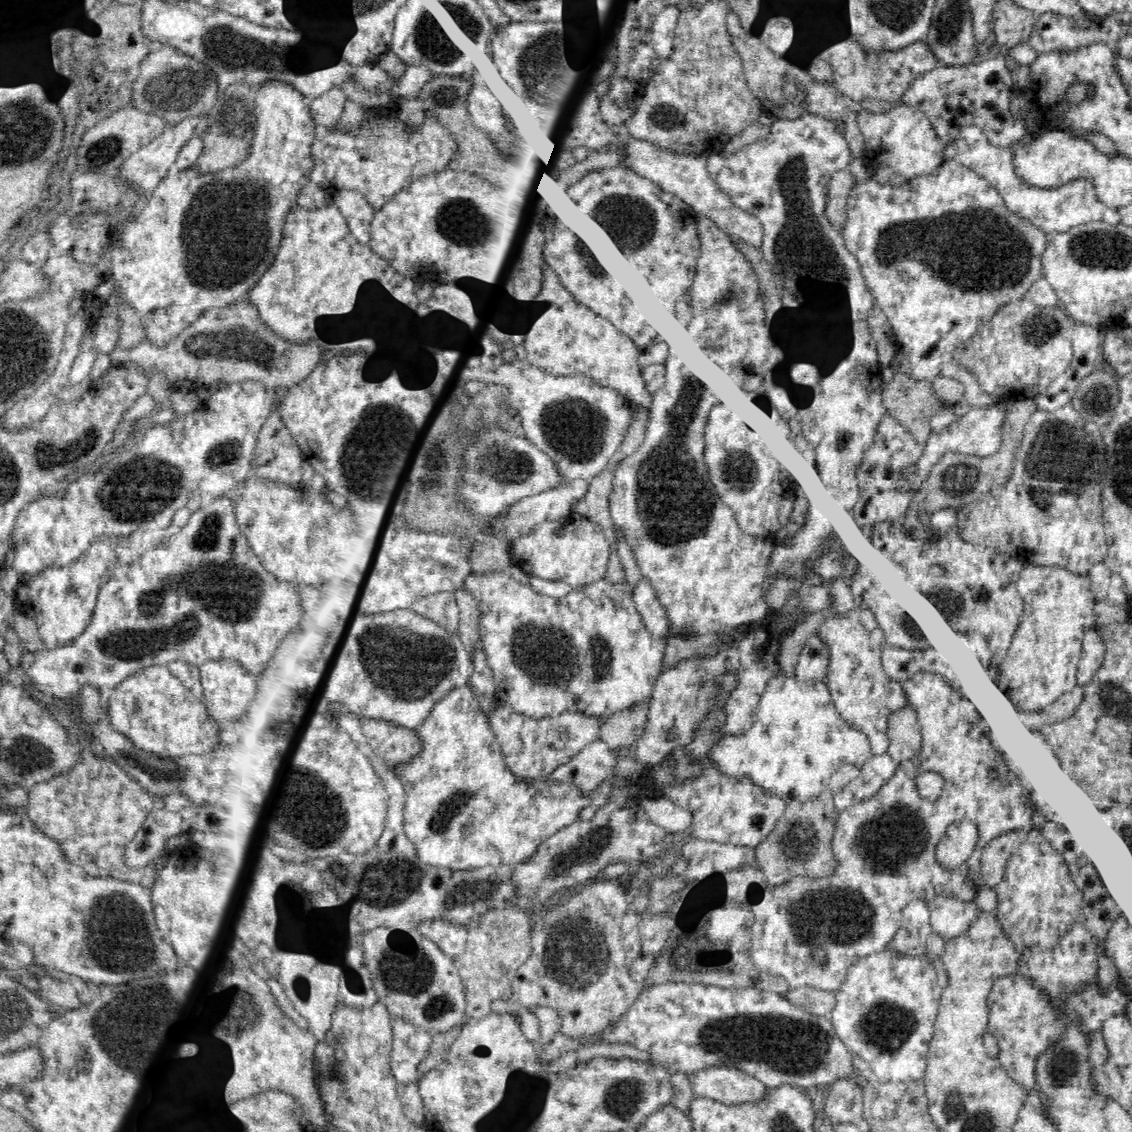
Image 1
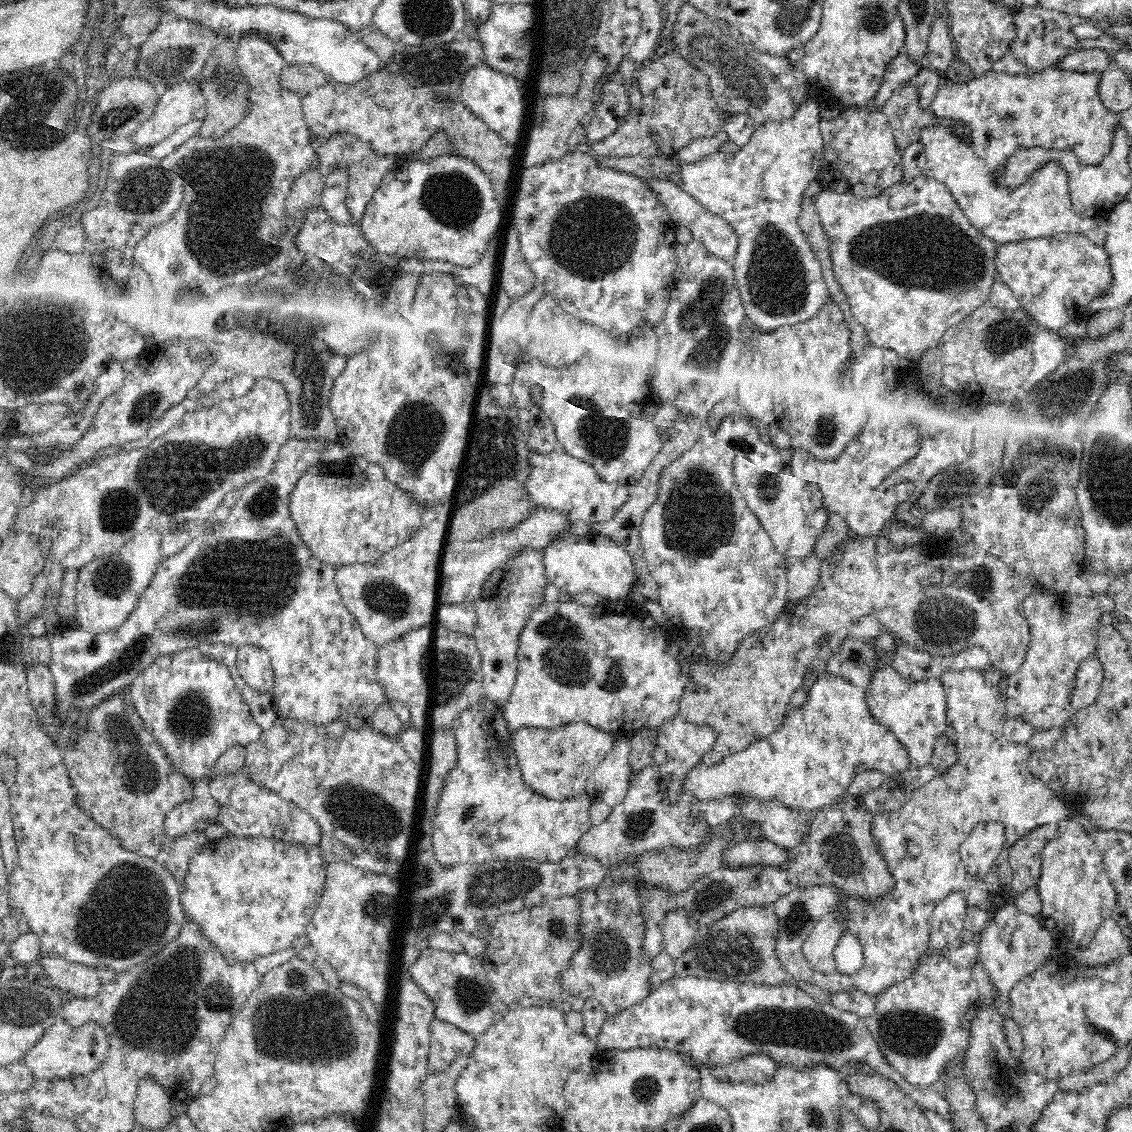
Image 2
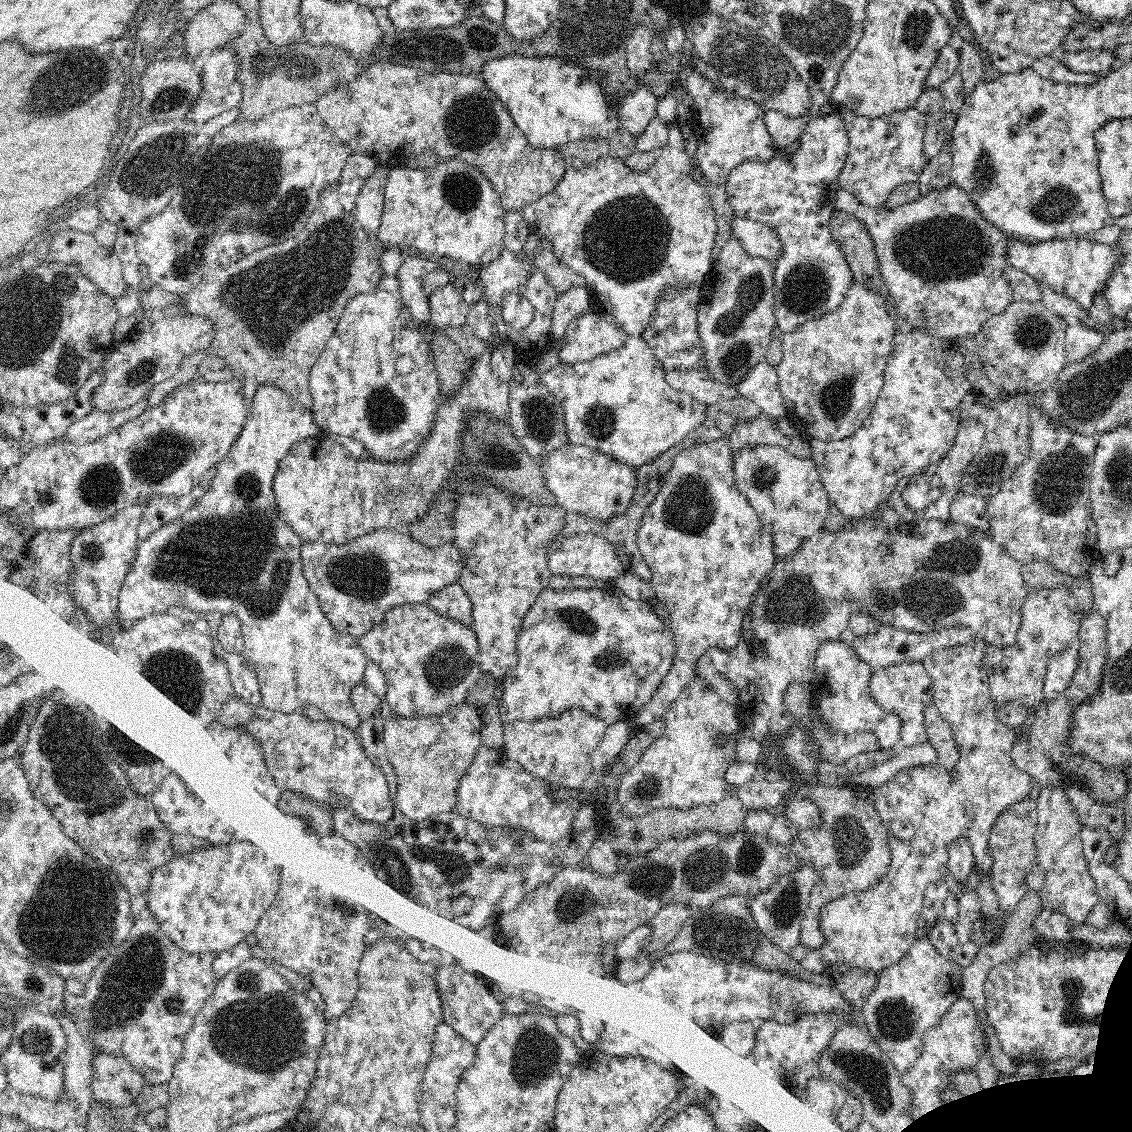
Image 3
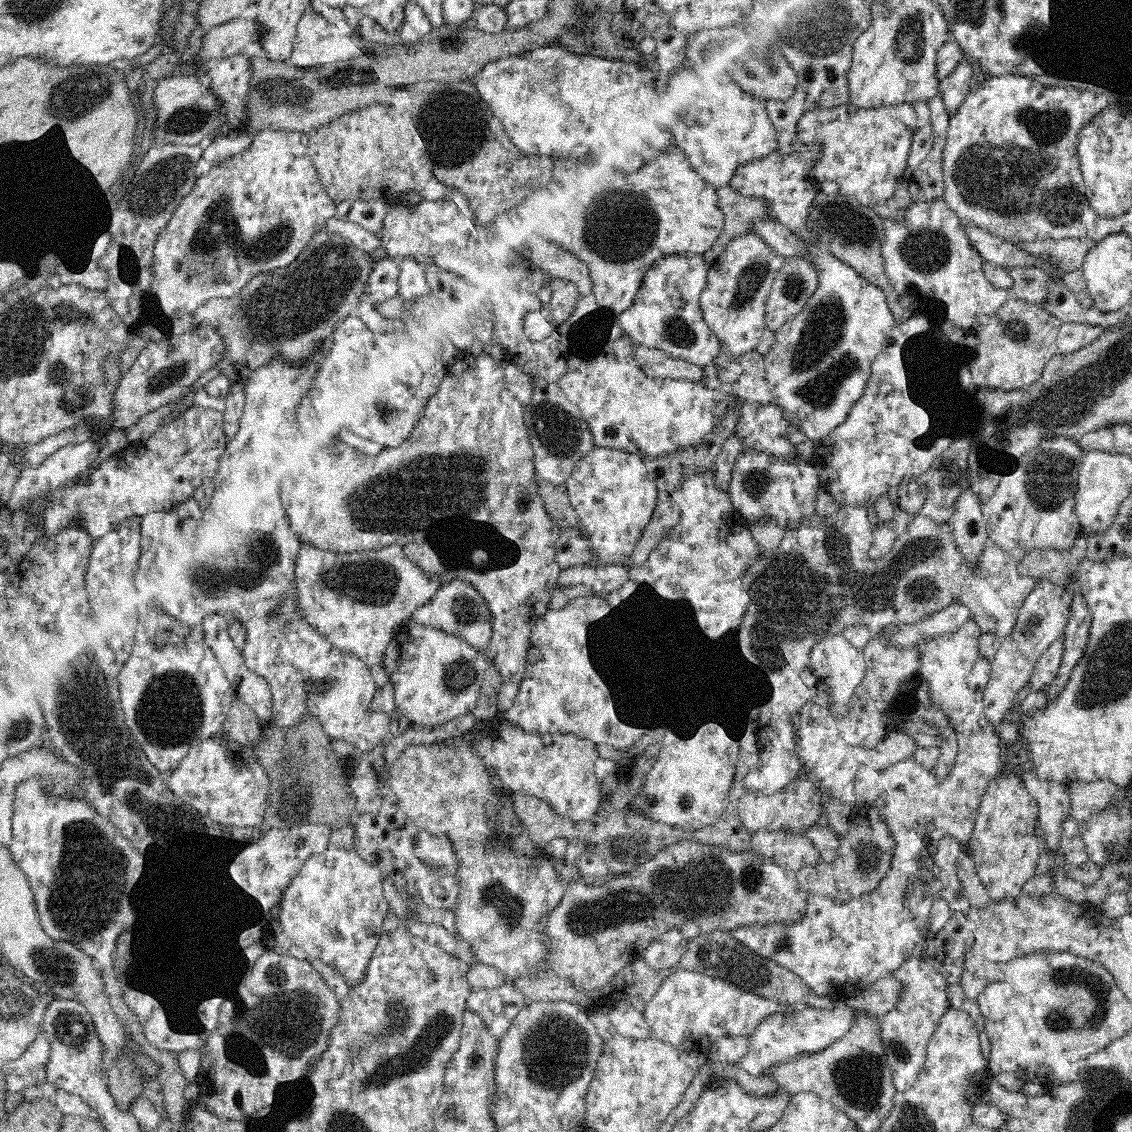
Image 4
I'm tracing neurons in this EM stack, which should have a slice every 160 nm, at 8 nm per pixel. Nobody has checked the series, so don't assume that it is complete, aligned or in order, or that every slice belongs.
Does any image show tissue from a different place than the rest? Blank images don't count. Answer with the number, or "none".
none

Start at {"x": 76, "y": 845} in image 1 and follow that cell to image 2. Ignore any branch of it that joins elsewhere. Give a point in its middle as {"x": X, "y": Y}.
{"x": 122, "y": 778}

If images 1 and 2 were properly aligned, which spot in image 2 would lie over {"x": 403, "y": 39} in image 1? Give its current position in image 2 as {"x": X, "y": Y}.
{"x": 390, "y": 20}

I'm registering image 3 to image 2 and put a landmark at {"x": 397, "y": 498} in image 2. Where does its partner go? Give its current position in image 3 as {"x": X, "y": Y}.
{"x": 366, "y": 484}

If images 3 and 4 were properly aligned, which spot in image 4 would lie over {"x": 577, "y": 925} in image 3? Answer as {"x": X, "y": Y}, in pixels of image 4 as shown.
{"x": 580, "y": 944}

